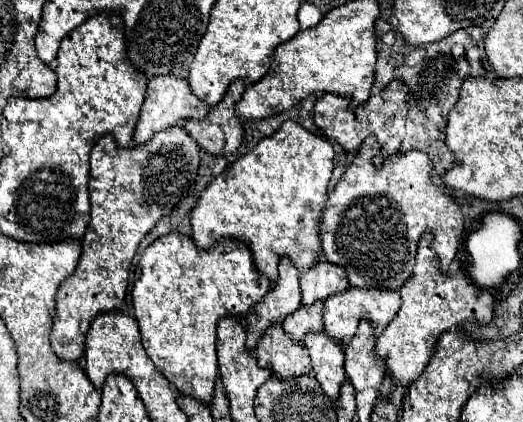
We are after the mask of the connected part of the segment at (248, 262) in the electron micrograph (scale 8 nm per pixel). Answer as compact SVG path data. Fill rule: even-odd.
M170 232L154 240L140 256L140 262L134 270L134 286L132 286L132 306L138 320L138 328L142 334L142 346L154 366L172 382L172 386L196 400L210 404L214 392L214 380L218 376L218 360L216 360L216 326L222 316L240 316L242 320L250 312L250 308L264 298L270 282L264 274L260 274L254 266L252 250L246 242L236 238L224 238L216 242L212 248L202 250L194 244L190 236L180 232Z

